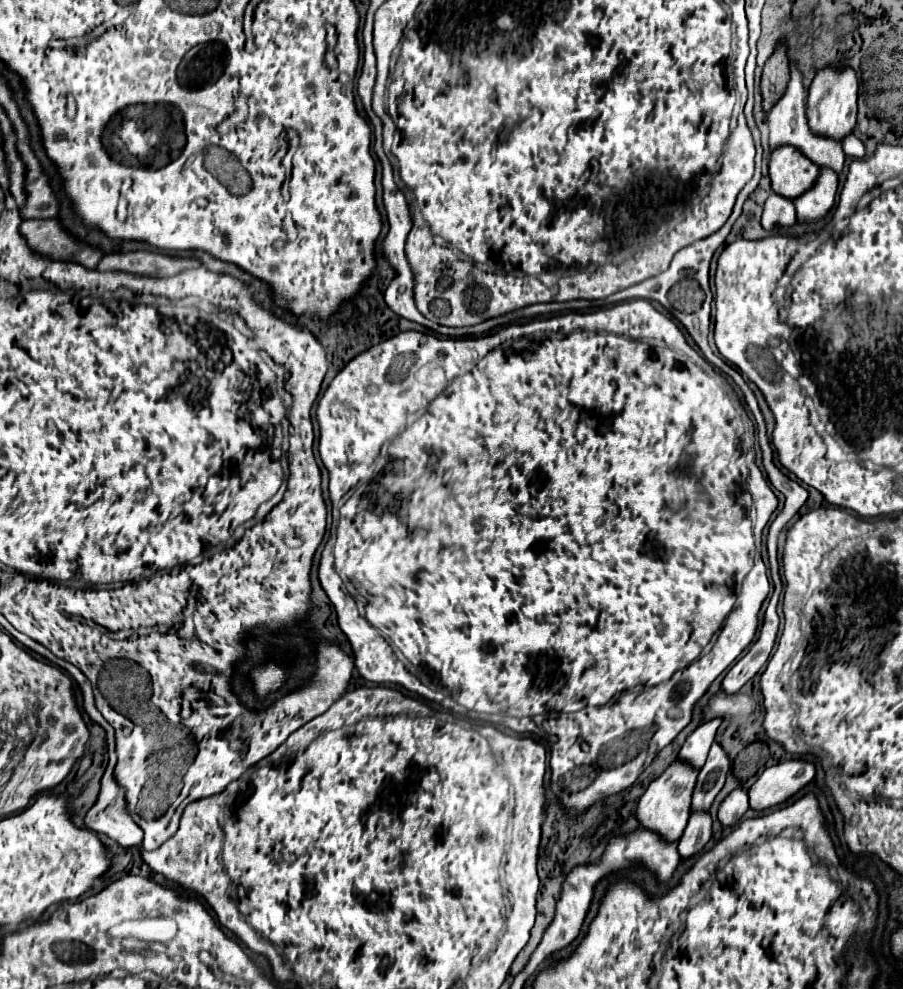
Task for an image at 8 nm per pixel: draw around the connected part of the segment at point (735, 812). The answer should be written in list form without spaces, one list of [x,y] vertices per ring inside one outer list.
[[[736,788],[722,804],[718,810],[718,820],[722,826],[734,826],[740,822],[744,812],[748,810],[748,794],[742,788]]]

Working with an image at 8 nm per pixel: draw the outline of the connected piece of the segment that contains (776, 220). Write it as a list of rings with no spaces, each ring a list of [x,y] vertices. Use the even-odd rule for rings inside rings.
[[[770,194],[770,198],[764,204],[764,214],[762,214],[762,228],[764,230],[772,230],[776,226],[782,228],[790,228],[796,222],[796,210],[794,210],[794,202],[786,200],[778,194]]]

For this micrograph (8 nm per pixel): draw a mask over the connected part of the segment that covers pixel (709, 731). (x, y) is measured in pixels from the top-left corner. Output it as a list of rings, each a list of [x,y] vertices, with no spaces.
[[[720,718],[716,720],[710,720],[710,722],[704,722],[702,726],[698,726],[684,742],[680,754],[678,754],[678,760],[682,762],[690,762],[690,766],[694,766],[696,770],[702,768],[702,764],[706,762],[706,756],[708,756],[708,750],[714,742],[714,736],[716,736],[716,730],[718,726],[722,724]]]

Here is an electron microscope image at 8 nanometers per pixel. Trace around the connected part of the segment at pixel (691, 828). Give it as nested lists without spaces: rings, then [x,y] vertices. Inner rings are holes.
[[[696,812],[694,816],[690,816],[688,826],[684,830],[684,834],[678,840],[678,854],[680,860],[688,860],[690,856],[694,856],[696,852],[700,852],[706,842],[712,836],[712,820],[710,814],[706,812]]]

